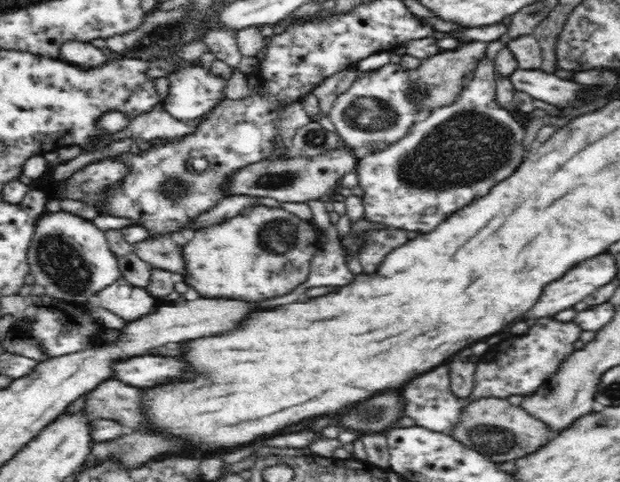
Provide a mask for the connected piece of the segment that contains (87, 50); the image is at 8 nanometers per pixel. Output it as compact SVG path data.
M66 42L60 47L59 60L78 64L77 67L92 69L106 66L108 56L103 49L92 43Z

